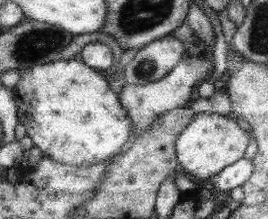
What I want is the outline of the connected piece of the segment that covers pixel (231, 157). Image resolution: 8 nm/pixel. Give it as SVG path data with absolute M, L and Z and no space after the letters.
M198 112L179 134L175 150L178 163L184 167L186 175L201 182L222 171L223 167L242 159L249 142L248 133L240 128L232 116Z

